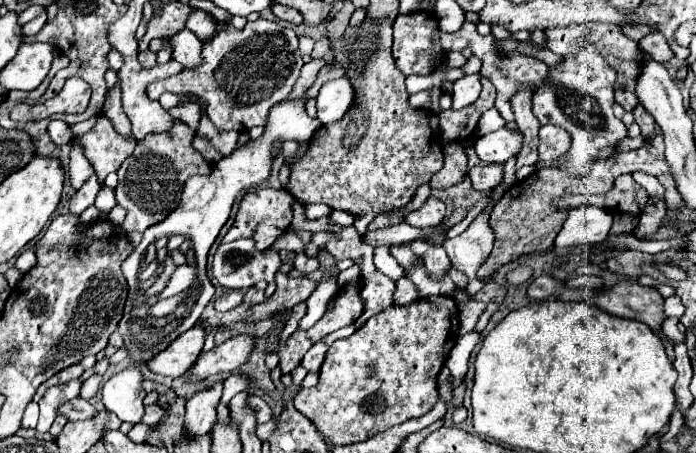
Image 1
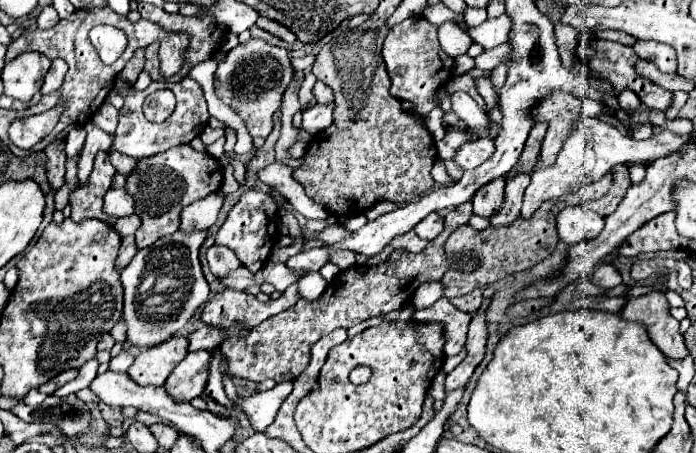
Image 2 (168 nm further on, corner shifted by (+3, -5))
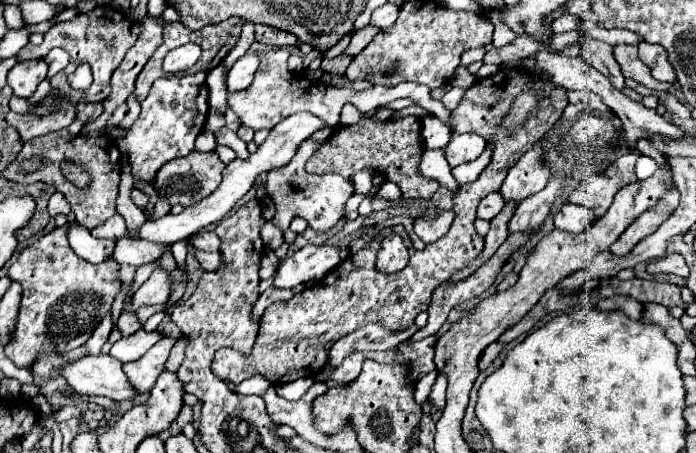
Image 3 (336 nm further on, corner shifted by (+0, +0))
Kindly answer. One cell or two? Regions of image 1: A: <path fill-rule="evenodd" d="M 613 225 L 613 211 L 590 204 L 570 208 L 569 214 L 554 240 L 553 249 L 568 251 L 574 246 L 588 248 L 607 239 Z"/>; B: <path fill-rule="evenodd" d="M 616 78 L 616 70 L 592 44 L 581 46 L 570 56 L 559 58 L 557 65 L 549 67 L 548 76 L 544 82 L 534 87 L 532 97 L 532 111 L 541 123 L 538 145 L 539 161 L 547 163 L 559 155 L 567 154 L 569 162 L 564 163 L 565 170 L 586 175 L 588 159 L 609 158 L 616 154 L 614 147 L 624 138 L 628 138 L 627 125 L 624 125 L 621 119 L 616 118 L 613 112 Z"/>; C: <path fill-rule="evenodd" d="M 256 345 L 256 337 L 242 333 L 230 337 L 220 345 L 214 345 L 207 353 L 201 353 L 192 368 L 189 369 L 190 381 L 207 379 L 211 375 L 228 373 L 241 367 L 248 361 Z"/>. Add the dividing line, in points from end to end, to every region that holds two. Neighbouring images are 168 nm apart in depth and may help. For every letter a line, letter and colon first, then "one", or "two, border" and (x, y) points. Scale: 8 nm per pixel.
A: one
B: two, border (541, 124), (559, 125), (568, 133), (570, 145), (566, 151), (567, 153)
C: one

